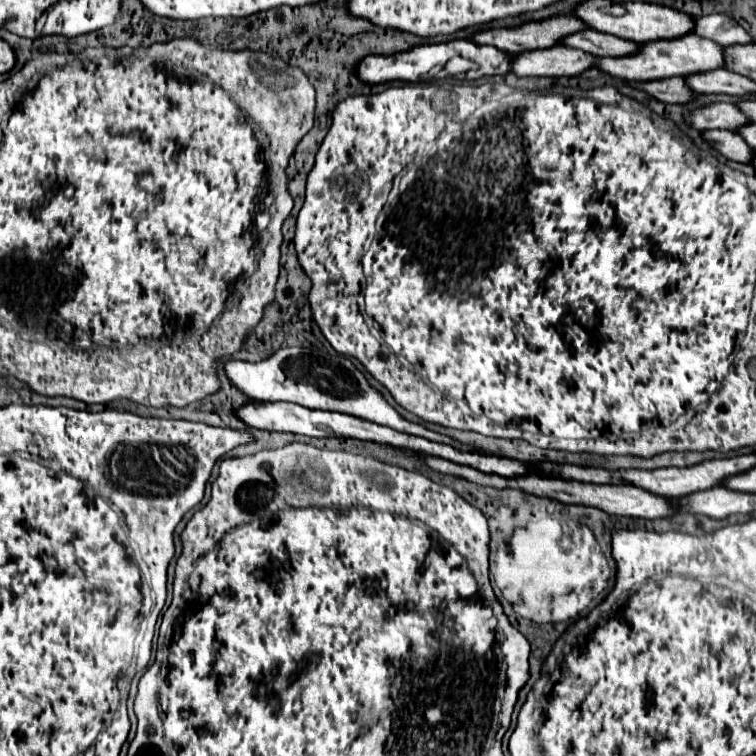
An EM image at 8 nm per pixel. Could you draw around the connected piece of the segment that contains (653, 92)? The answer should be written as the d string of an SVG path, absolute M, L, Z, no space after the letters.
M681 77L673 79L655 79L653 83L631 83L633 89L645 91L651 97L663 101L663 103L687 103L695 93L685 85Z

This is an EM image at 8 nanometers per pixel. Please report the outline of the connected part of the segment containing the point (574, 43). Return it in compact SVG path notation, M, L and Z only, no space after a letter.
M579 31L579 35L567 35L567 39L563 39L565 47L577 47L581 51L587 51L591 55L607 55L607 57L623 57L623 55L631 55L637 51L637 43L631 43L627 39L619 39L615 35L605 35L599 31Z

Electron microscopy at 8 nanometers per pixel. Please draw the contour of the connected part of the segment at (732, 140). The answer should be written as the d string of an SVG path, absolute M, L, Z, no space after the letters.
M703 131L701 133L705 141L709 141L721 155L725 155L731 161L739 161L739 163L749 163L751 155L755 153L751 147L747 147L747 143L735 135L733 131Z

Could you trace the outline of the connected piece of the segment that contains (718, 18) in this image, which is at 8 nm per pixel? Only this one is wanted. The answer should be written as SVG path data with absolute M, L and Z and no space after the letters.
M703 15L703 17L695 19L695 33L699 37L719 43L721 47L753 41L749 37L749 33L727 15Z

